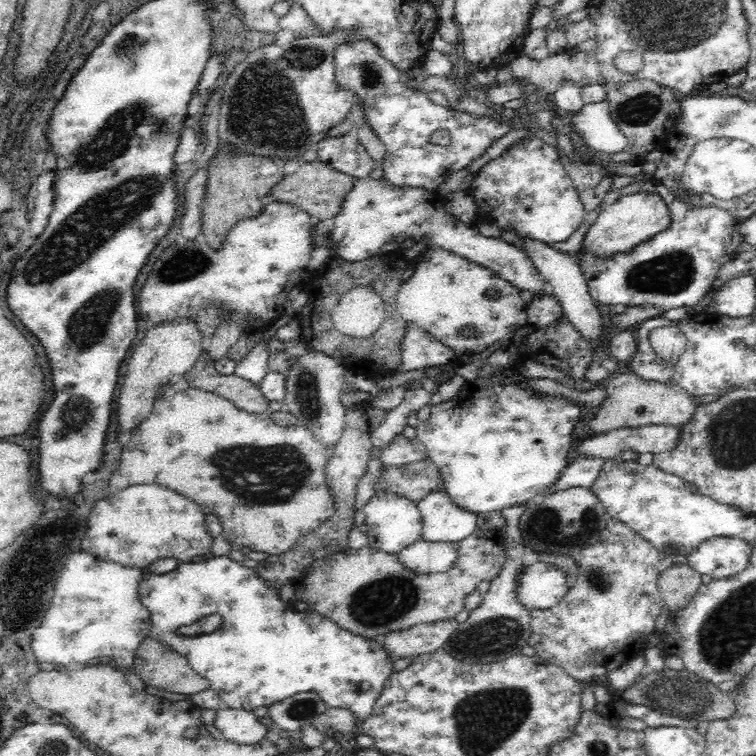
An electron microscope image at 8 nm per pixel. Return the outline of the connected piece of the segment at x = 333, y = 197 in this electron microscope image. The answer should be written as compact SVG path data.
M315 160L311 163L303 163L296 172L276 184L271 196L274 196L276 200L292 204L296 208L306 211L314 221L333 220L334 216L338 216L342 212L342 205L347 202L344 198L346 198L346 194L353 192L355 182L354 176L340 173Z

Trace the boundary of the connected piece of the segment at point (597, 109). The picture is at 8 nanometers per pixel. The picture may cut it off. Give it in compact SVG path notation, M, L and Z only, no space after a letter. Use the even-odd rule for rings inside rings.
M607 101L584 104L582 112L576 114L567 125L596 153L618 155L627 145L626 135L610 116Z

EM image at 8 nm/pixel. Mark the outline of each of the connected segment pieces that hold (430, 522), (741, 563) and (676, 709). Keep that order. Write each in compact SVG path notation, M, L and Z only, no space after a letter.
M441 483L418 502L422 515L422 538L428 541L464 540L477 529L477 514L456 504Z
M713 536L690 552L687 564L709 579L723 579L746 568L751 550L752 546L739 538Z
M667 668L664 673L640 674L634 682L622 692L622 702L644 704L681 720L696 721L702 725L709 725L711 720L726 721L736 715L734 696L688 670L672 671Z

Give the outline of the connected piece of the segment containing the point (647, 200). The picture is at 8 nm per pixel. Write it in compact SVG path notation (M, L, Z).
M636 192L622 196L615 204L605 206L592 220L579 252L612 255L634 248L637 244L651 240L656 234L668 231L672 225L672 211L664 198L656 192Z

